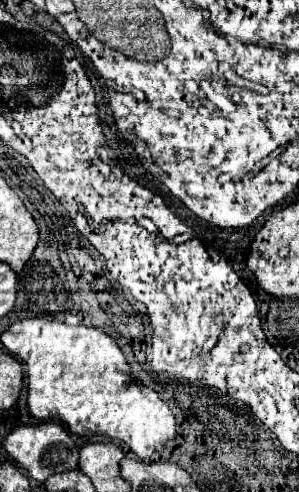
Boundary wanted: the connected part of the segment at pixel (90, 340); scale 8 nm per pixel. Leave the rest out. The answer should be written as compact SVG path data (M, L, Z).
M27 318L9 326L1 334L1 344L23 360L27 366L29 382L29 410L39 420L59 420L69 426L77 436L105 434L113 440L125 442L131 452L139 458L149 458L159 444L173 440L177 436L177 424L171 408L153 390L141 390L137 382L129 376L131 368L119 350L117 342L97 328L87 326L67 326L51 318Z

